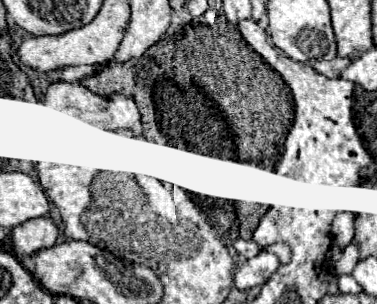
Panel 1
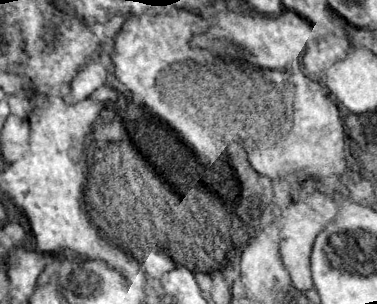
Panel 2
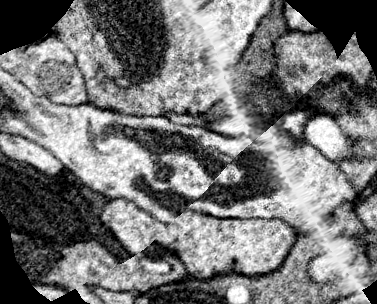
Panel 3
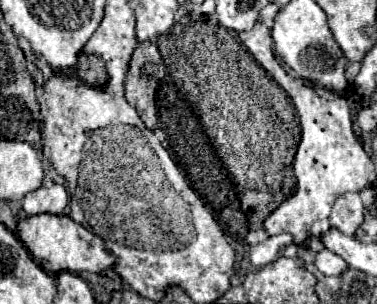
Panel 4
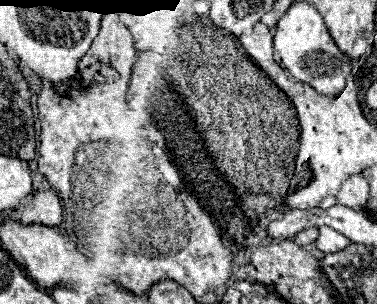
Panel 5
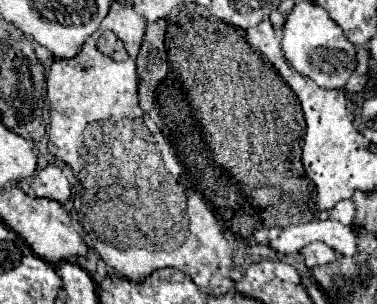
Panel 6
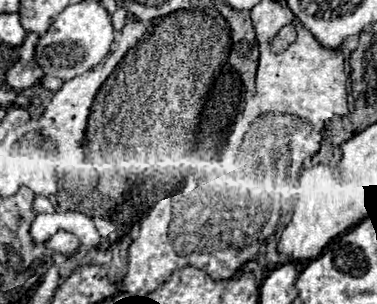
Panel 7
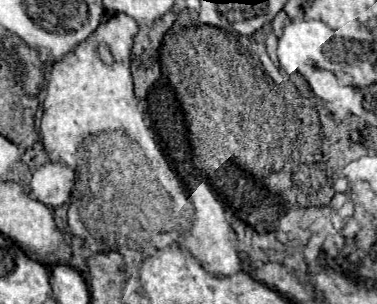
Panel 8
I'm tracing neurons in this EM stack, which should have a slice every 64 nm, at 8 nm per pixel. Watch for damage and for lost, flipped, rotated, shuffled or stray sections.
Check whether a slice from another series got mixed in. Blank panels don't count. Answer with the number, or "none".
3

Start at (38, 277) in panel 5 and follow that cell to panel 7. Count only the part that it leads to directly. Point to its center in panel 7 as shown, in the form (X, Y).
(313, 223)

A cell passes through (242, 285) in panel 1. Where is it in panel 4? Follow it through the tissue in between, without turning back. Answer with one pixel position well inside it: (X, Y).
(266, 252)

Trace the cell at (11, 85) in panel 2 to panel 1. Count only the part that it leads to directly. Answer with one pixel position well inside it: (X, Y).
(349, 285)

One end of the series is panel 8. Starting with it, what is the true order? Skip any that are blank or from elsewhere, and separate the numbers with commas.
8, 7, 6, 5, 4, 2, 1

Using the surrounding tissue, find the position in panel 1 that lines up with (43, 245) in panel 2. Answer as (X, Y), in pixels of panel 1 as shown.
(345, 86)

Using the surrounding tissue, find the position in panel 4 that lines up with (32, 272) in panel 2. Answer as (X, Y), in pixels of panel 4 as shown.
(360, 80)

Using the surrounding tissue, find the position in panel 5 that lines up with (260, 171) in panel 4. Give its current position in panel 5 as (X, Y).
(257, 176)

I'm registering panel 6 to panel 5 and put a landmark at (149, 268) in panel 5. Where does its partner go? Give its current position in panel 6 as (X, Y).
(152, 263)

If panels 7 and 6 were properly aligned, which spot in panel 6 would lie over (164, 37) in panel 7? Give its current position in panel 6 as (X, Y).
(233, 43)

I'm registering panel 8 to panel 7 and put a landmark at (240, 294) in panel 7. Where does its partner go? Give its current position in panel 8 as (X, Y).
(107, 298)

